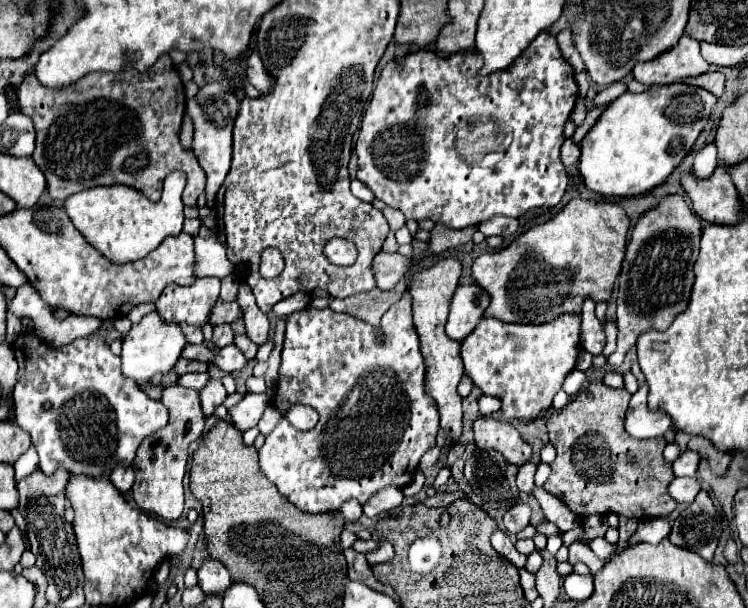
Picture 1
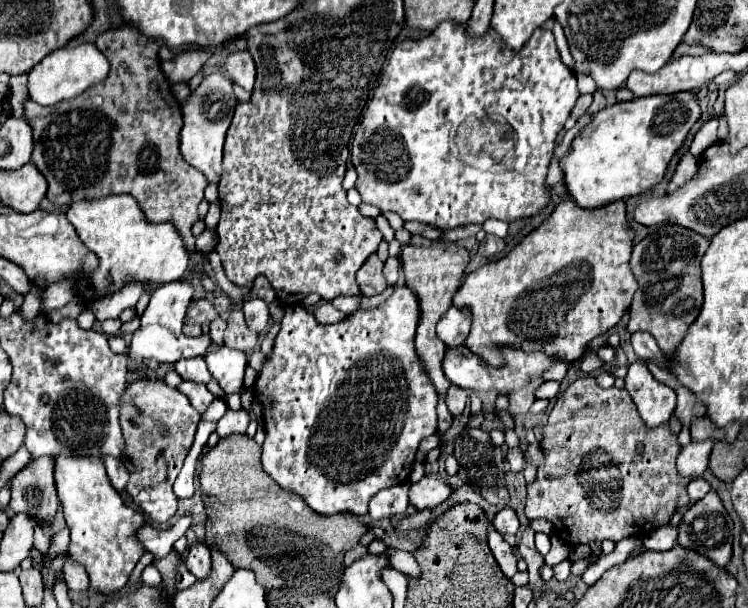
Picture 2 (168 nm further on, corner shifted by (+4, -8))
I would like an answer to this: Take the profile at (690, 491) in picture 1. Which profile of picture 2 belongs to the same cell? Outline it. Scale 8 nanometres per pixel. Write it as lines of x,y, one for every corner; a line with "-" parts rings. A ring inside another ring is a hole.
698,477
698,479
694,479
694,481
688,485
688,495
690,495
692,503
698,501
698,499
702,499
708,491
710,491
710,483
708,483
704,477

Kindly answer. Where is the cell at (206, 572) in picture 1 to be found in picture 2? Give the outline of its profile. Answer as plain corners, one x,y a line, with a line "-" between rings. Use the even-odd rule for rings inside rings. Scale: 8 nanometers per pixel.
196,541
190,545
188,555
186,555
186,565
198,579
202,579
202,577
206,577
206,573
210,573
212,557
210,557
210,551
204,541

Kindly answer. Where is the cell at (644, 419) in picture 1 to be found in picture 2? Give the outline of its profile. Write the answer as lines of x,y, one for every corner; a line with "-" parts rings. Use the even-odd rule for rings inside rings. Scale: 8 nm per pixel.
644,361
628,365
624,383
648,427
656,427
670,419
676,407
676,393
668,385
658,383

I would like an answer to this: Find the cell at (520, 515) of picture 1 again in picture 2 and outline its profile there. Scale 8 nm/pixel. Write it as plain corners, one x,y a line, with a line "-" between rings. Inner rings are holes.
510,507
500,509
500,511
496,513
492,525
494,525
494,529
496,529
498,533
502,533
502,535
506,535
506,533
516,535
516,531
518,531
518,527
520,527
518,517
516,517
516,511
510,509

